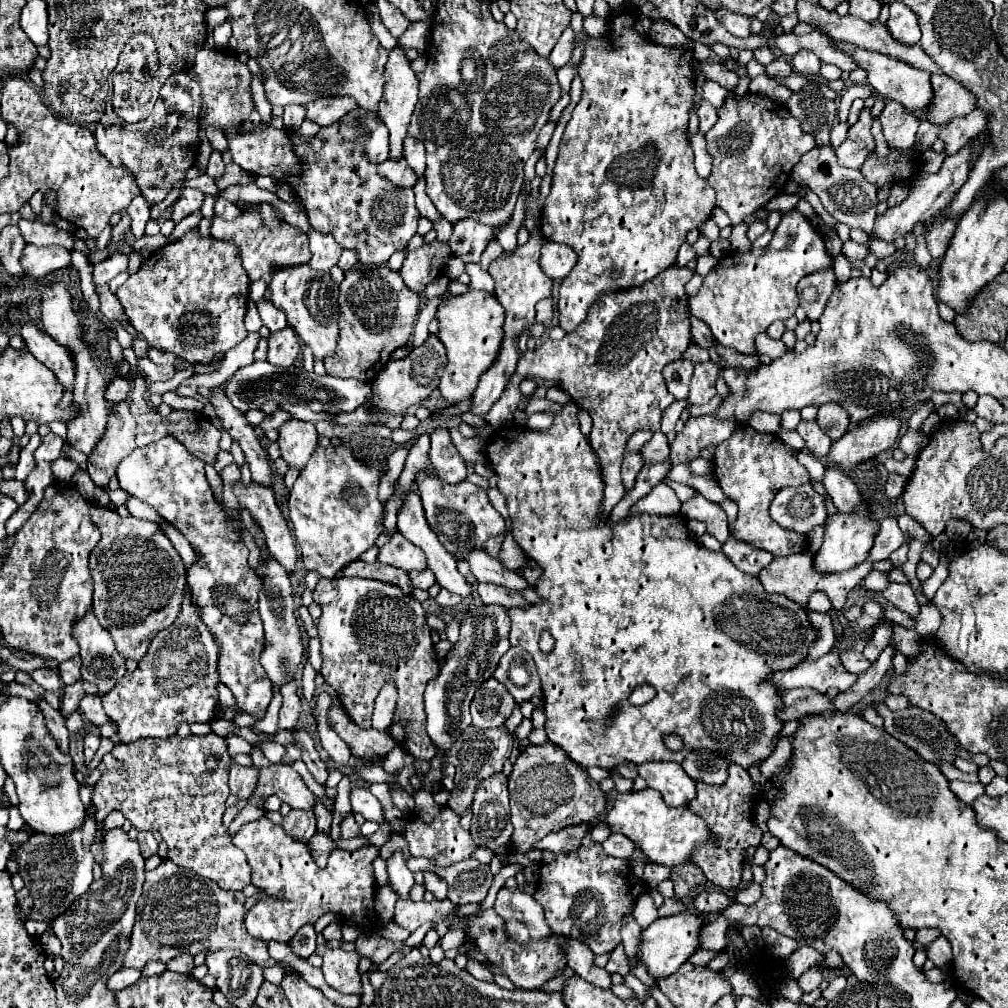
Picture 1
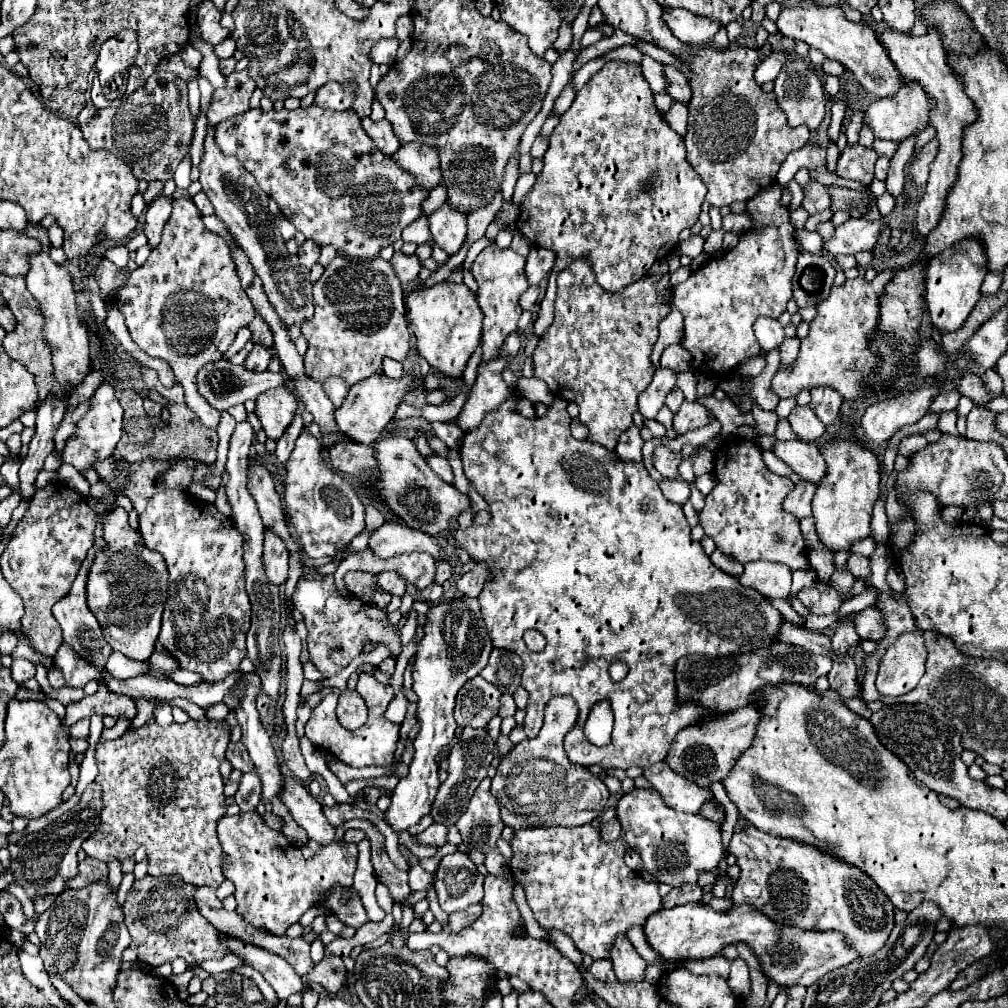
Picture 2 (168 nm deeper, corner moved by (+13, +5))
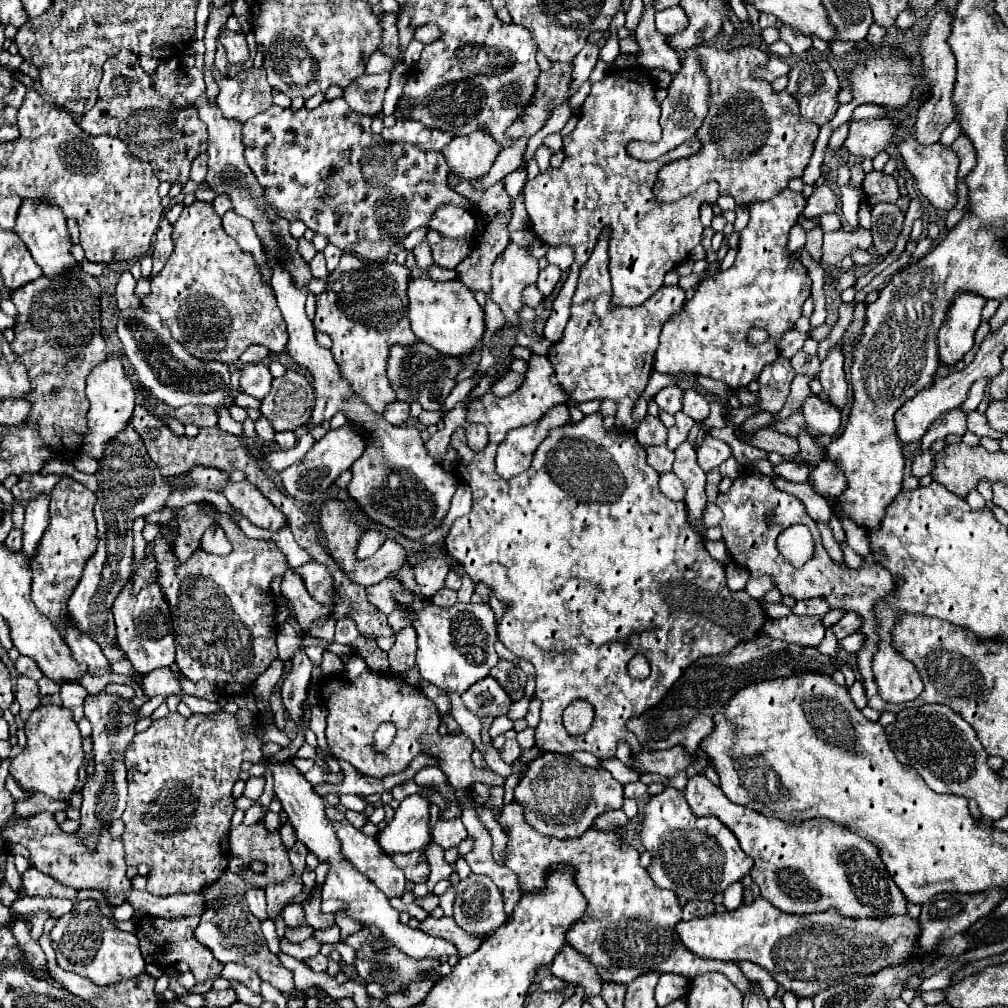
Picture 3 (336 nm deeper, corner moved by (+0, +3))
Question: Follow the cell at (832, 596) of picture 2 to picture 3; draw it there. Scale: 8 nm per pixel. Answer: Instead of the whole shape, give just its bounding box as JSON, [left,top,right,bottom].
[792,598,830,616]

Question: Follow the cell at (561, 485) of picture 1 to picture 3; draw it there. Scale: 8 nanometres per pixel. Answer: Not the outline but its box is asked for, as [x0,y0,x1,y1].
[444,354,766,758]

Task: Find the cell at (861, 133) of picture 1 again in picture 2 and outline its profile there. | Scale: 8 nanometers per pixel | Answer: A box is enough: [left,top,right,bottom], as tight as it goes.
[837,144,877,186]

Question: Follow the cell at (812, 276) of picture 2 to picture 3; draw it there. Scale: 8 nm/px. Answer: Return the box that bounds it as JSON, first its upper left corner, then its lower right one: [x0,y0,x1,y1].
[806,226,822,262]

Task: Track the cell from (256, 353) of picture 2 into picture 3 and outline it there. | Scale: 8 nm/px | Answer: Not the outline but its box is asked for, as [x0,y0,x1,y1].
[240,364,272,400]

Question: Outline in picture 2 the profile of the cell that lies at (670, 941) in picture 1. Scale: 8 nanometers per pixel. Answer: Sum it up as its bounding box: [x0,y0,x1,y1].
[643,904,859,986]

